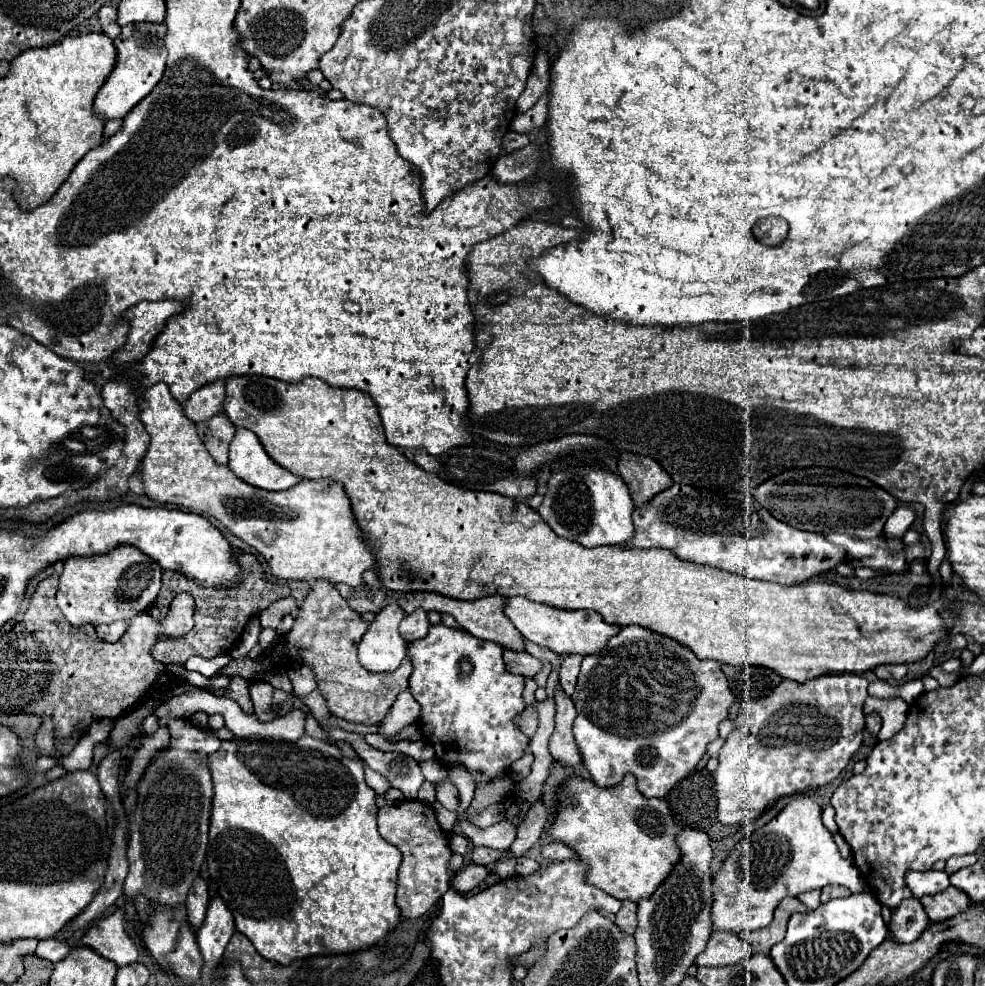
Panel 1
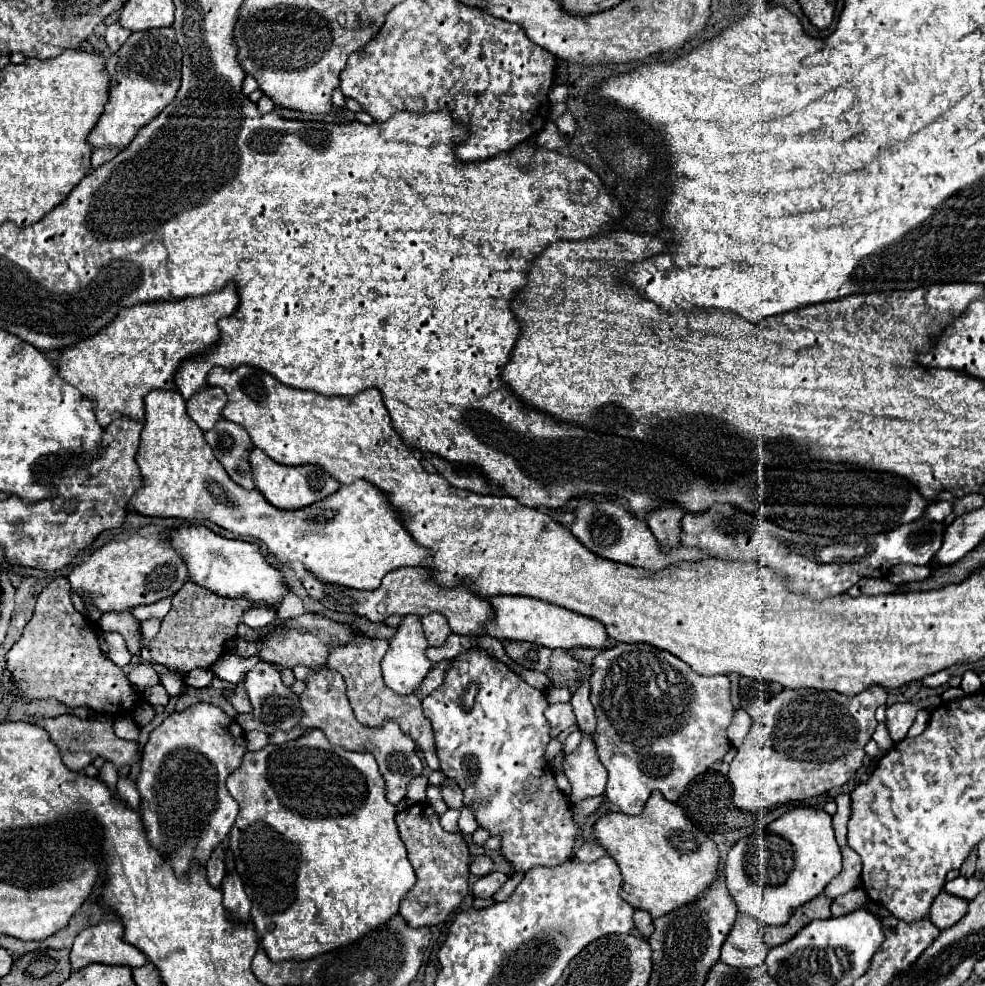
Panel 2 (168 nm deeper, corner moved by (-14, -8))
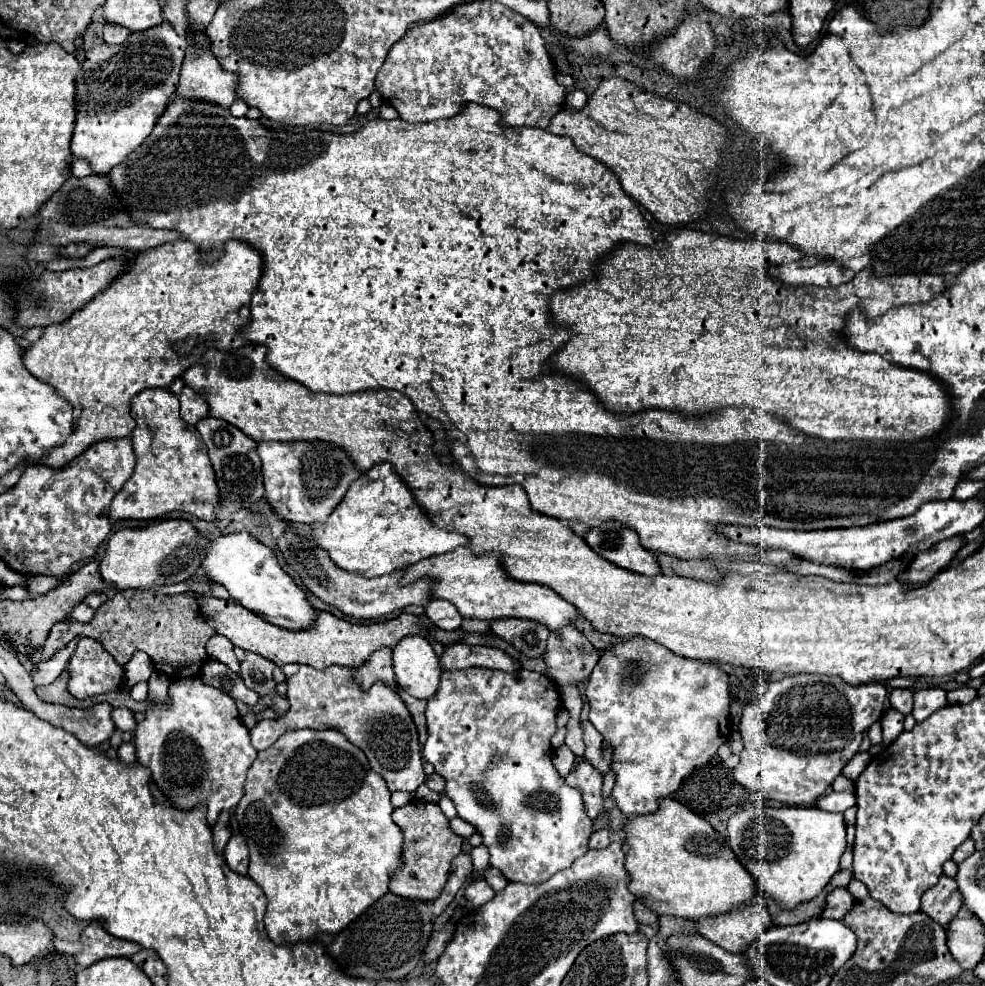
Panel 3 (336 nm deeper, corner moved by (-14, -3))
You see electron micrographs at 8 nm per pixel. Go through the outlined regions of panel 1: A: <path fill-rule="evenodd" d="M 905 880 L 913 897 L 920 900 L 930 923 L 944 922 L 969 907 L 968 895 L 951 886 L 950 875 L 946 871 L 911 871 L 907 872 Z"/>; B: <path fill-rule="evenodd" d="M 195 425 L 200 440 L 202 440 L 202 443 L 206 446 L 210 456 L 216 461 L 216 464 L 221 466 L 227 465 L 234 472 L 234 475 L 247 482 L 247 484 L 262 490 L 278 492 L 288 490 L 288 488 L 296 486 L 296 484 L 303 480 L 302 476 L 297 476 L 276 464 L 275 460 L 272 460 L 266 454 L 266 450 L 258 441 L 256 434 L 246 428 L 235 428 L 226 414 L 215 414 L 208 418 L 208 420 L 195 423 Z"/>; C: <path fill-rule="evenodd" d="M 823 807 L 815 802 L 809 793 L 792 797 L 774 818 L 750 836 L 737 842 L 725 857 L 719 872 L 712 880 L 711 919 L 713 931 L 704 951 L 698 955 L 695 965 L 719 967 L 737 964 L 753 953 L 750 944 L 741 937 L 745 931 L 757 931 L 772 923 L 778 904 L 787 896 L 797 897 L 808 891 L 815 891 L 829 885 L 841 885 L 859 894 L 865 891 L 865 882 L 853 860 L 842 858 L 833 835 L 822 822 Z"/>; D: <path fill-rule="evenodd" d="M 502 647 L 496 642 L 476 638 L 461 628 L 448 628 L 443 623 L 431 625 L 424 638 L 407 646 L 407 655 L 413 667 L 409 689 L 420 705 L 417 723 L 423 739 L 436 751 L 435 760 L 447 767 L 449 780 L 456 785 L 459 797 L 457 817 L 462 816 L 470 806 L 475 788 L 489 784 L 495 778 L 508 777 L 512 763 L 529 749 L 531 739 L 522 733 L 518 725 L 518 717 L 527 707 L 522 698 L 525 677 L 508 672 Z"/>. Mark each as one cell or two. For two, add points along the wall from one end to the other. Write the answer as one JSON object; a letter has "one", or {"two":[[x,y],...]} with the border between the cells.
{"A":{"two":[[950,885],[942,891],[922,895],[918,898]]},"B":{"two":[[237,428],[229,442],[227,464]]},"C":{"two":[[713,931],[725,930],[740,935]]},"D":{"two":[[447,767],[451,764],[458,764],[464,767],[476,787]]}}

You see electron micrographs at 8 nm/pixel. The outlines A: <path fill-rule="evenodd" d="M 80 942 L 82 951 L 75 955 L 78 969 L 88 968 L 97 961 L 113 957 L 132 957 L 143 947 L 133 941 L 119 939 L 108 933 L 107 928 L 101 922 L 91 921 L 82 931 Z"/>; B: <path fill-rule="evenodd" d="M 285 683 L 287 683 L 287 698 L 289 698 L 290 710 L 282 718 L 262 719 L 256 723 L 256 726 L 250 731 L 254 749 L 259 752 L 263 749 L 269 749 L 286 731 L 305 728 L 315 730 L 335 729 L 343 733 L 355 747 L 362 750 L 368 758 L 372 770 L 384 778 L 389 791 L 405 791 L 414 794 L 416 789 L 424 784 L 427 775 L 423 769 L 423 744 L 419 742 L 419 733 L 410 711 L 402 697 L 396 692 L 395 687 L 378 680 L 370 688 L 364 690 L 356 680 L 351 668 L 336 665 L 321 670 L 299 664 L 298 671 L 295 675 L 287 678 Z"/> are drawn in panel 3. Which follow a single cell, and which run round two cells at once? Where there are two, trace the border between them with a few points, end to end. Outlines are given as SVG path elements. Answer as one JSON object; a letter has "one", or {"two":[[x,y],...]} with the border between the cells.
{"A":"one","B":"one"}

